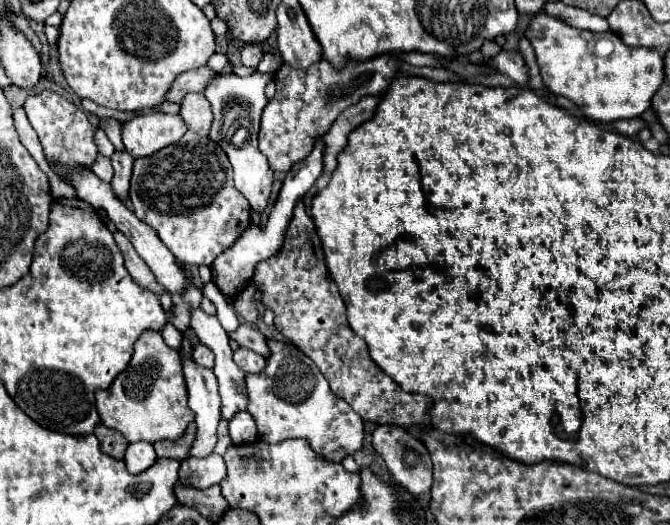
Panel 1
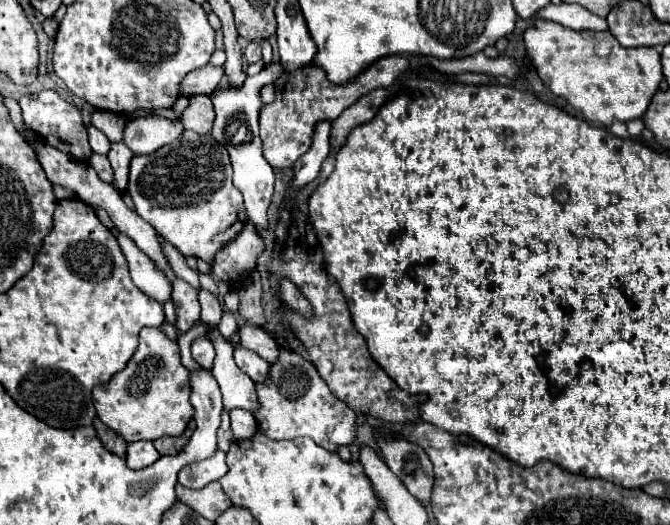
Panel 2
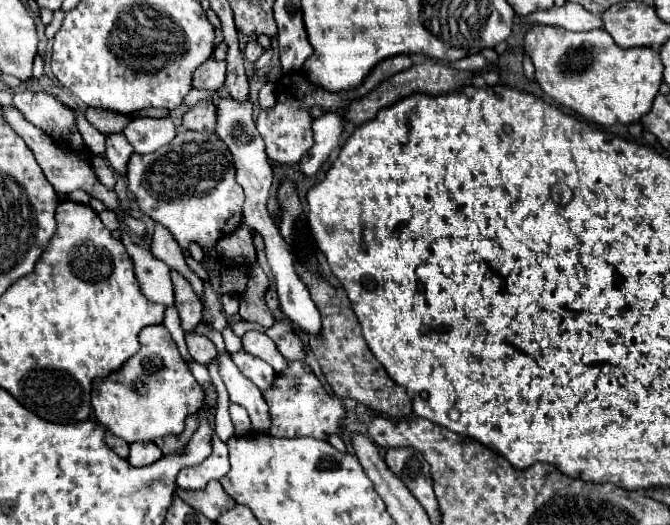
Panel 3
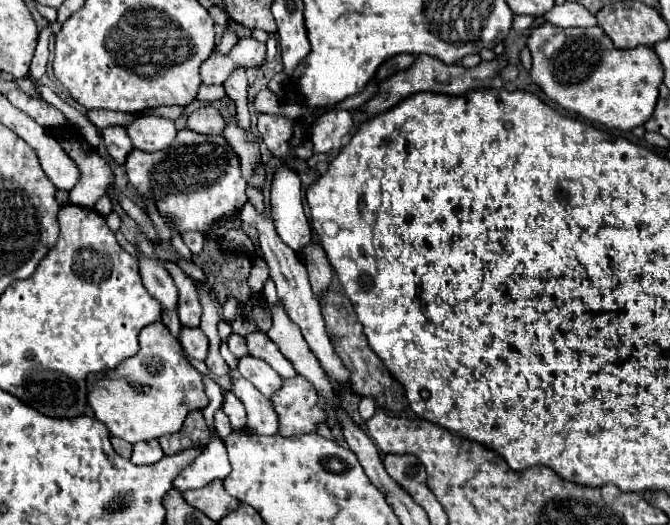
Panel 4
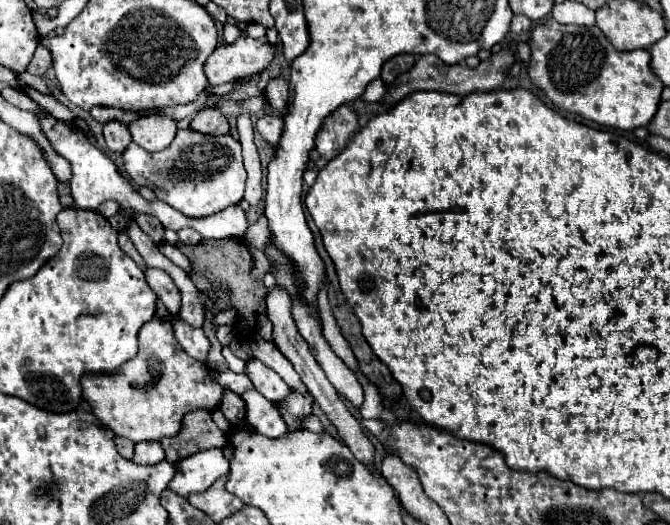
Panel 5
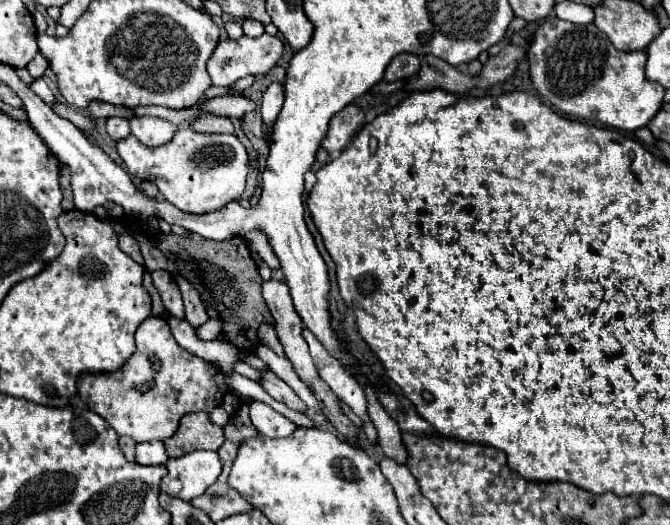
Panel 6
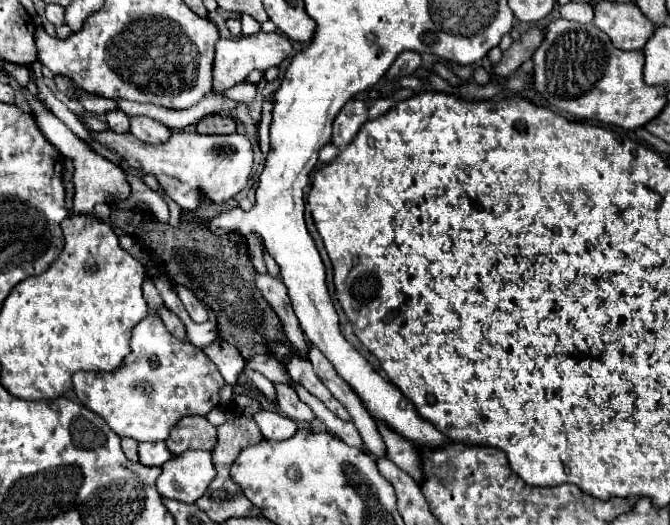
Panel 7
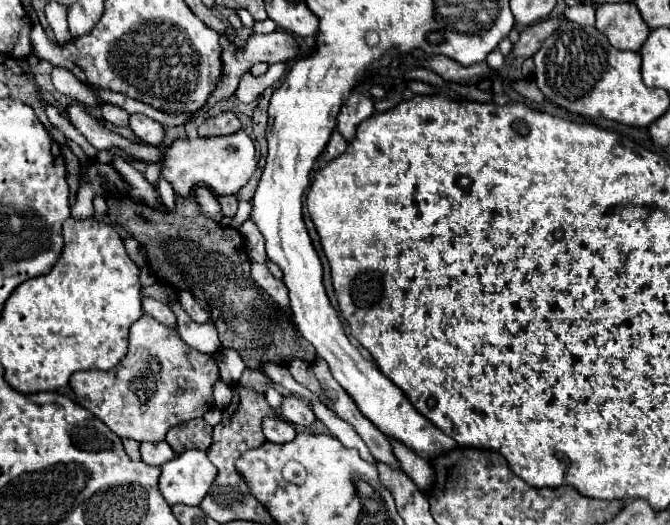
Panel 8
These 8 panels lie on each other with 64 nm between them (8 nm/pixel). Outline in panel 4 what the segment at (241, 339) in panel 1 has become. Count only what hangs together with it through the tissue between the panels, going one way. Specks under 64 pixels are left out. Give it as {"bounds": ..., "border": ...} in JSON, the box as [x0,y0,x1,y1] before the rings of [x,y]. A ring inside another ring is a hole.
{"bounds":[246,332,296,378],"border":[[[252,332],[246,336],[248,352],[264,362],[268,362],[282,378],[290,378],[296,374],[294,366],[280,354],[278,346],[264,334],[264,332]]]}

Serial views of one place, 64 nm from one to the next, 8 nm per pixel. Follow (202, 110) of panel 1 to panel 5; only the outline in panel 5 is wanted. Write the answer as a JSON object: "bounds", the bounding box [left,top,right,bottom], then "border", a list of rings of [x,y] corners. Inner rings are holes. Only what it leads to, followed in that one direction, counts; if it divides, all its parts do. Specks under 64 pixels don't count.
{"bounds":[190,108,230,136],"border":[[[202,108],[190,122],[190,128],[202,134],[210,136],[220,136],[220,134],[230,134],[230,126],[226,116],[218,108]]]}

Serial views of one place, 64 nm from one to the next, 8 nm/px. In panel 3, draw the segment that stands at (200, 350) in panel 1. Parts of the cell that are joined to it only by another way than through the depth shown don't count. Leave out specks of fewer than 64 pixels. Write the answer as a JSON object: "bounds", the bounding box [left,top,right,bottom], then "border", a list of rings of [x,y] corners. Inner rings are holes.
{"bounds":[186,334,218,366],"border":[[[186,334],[186,344],[188,344],[188,352],[190,352],[192,360],[198,364],[204,364],[204,366],[208,366],[218,354],[216,346],[206,336]]]}

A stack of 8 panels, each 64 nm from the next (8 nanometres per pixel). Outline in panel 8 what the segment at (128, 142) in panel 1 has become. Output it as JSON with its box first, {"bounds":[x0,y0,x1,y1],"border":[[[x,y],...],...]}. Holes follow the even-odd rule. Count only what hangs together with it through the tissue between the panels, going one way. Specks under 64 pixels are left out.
{"bounds":[130,116,164,146],"border":[[[130,116],[130,128],[134,132],[136,138],[152,144],[152,146],[158,146],[164,142],[164,126],[158,124],[156,120],[150,120],[148,116]]]}

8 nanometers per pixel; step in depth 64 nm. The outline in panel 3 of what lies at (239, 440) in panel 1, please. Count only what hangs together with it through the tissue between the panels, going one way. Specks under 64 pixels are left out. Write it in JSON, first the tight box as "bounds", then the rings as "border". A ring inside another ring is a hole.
{"bounds":[230,404,252,436],"border":[[[230,404],[230,416],[232,416],[232,424],[238,436],[246,436],[252,432],[252,424],[250,424],[250,416],[248,412],[238,406],[238,404]]]}

